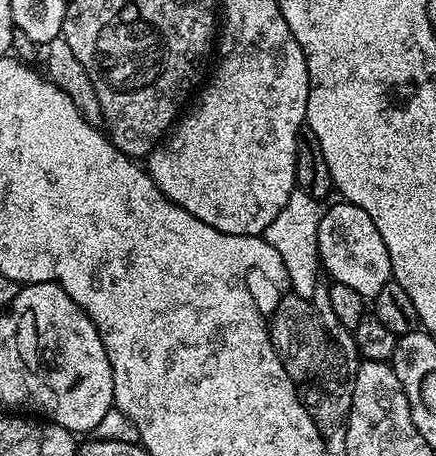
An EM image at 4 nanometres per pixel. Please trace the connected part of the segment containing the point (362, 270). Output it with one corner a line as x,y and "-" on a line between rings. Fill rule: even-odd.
337,201
334,207
326,206
321,212
319,221
319,253
324,274
339,285
347,285
347,289
355,289
367,301
372,301
393,278
391,257
387,257
387,245
383,245
383,237
379,237
379,229
375,229
375,221
359,209
359,205
351,205

